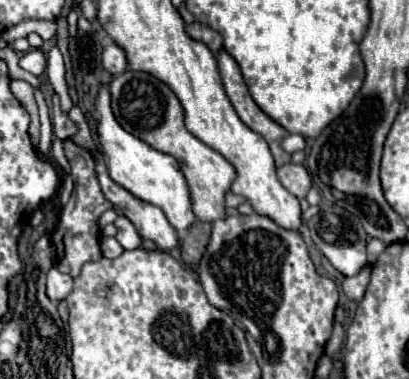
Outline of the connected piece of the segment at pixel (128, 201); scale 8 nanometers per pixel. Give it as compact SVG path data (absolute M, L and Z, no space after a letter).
M95 154L95 164L97 164L97 178L101 182L105 198L111 204L115 204L135 224L141 238L153 240L155 246L161 248L161 250L177 248L179 246L177 230L169 224L169 220L161 212L161 208L157 208L149 202L137 200L125 188L115 184L107 174L107 168L105 168L105 162L103 162L101 154Z

